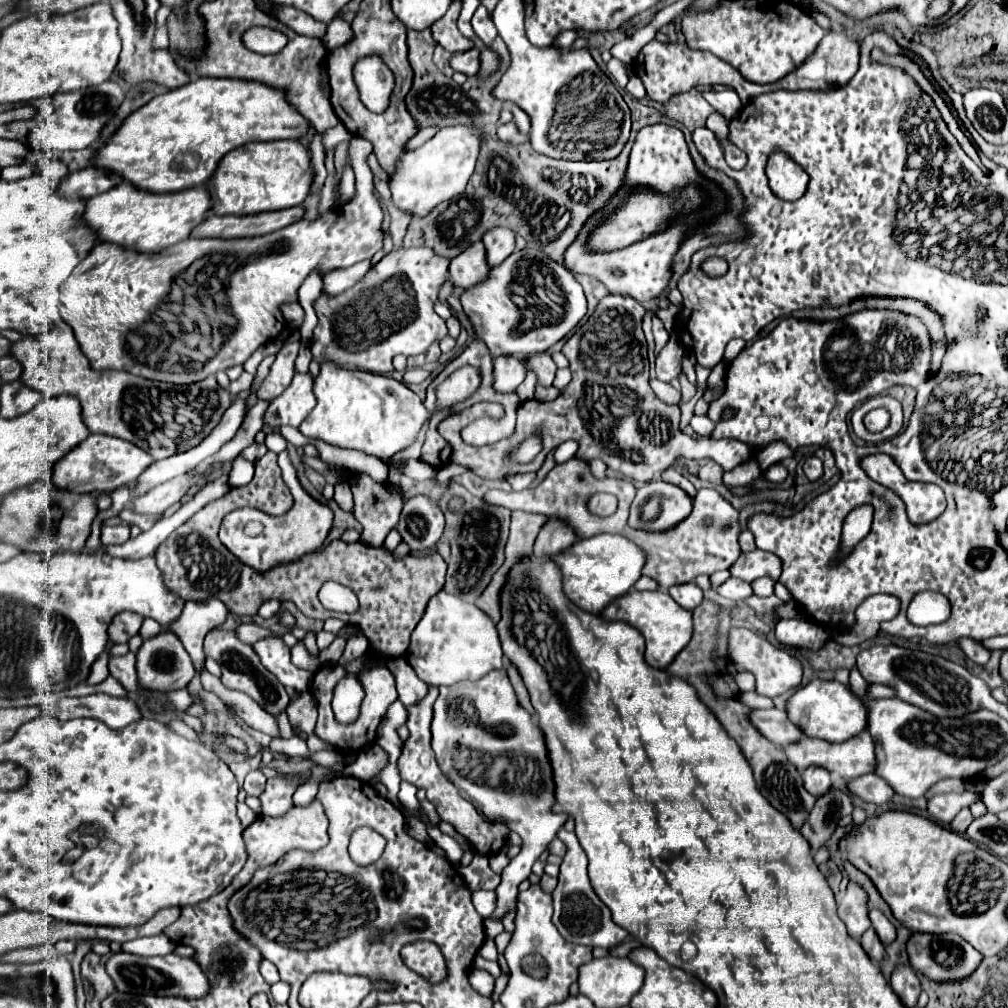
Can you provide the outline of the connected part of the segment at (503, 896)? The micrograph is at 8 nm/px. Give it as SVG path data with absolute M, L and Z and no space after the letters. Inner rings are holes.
M501 668L489 672L477 682L461 680L453 686L441 686L433 704L431 736L439 768L449 778L449 782L457 786L461 796L469 800L485 820L505 822L523 838L523 850L503 870L501 884L495 890L497 910L489 918L503 920L507 912L517 908L519 884L529 878L533 862L543 854L547 844L555 838L555 832L567 820L567 814L555 814L551 810L555 804L553 774L541 730L533 722L531 714L519 706L515 690L507 678L507 670ZM517 752L539 764L539 780L535 780L533 786L521 788L517 782L519 778L509 778L509 782L505 782L503 772L497 772L491 766L495 760Z

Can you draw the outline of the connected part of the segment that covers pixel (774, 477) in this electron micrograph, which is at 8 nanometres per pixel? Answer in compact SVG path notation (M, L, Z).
M773 464L767 468L767 472L763 474L767 482L775 482L775 484L781 484L785 478L787 478L787 468L783 464Z

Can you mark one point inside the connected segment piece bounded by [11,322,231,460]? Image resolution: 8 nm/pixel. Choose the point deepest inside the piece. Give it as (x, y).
(164, 419)

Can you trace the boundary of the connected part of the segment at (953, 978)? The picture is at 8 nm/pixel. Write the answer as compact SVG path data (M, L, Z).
M911 934L907 942L907 952L909 952L909 962L915 968L915 972L923 974L925 978L937 984L967 980L983 960L983 954L977 952L959 934L935 934L935 936L933 934Z

